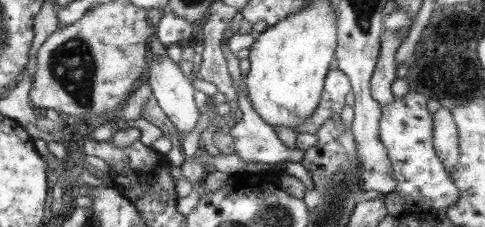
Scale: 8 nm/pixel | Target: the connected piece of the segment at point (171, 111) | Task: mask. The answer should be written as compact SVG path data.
M151 55L148 84L152 96L183 138L193 130L200 117L191 79L183 75L179 65L168 55Z

